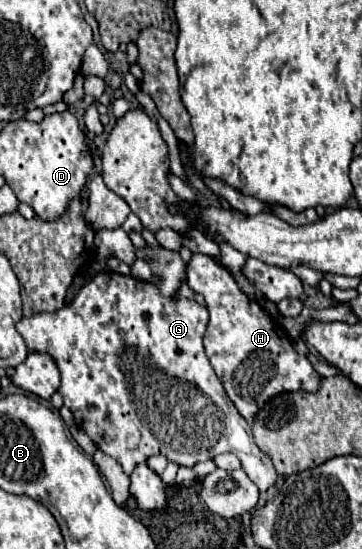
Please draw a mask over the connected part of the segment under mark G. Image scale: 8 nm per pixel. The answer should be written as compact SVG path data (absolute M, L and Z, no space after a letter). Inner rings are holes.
M101 271L81 287L67 307L51 315L23 317L19 321L19 333L31 351L47 351L55 359L61 371L59 393L63 395L65 405L71 409L81 429L101 451L111 455L127 475L135 469L135 465L145 463L147 457L157 453L165 455L167 461L187 467L213 459L219 453L233 453L239 457L245 473L259 491L267 491L267 487L275 485L277 473L271 459L255 445L249 423L227 399L227 393L205 355L203 333L207 323L207 309L191 299L163 299L155 287L143 283L141 279ZM157 401L169 401L169 425L163 419L163 413L153 407ZM145 423L153 423L153 433Z

